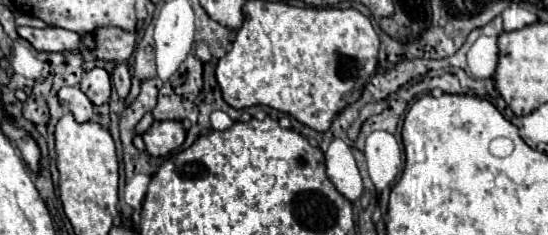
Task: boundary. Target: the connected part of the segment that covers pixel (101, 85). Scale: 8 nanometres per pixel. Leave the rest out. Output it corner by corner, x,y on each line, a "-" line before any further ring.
91,69
79,83
81,91
89,97
93,105
103,105
111,97
111,77
105,69

